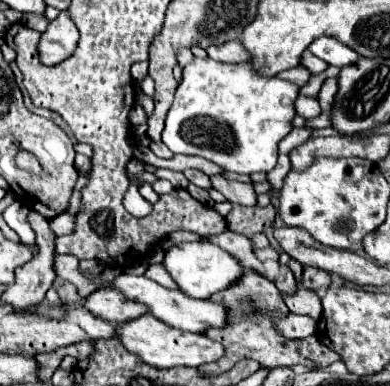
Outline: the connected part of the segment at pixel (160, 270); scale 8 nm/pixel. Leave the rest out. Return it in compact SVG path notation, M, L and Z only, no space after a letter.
M163 264L149 266L149 268L147 268L147 272L145 272L145 276L147 276L147 278L151 278L151 280L155 280L155 282L159 282L159 284L161 284L161 286L165 286L165 288L179 288L179 286L175 284L175 280L169 276L169 272L165 270L165 266L163 266Z

